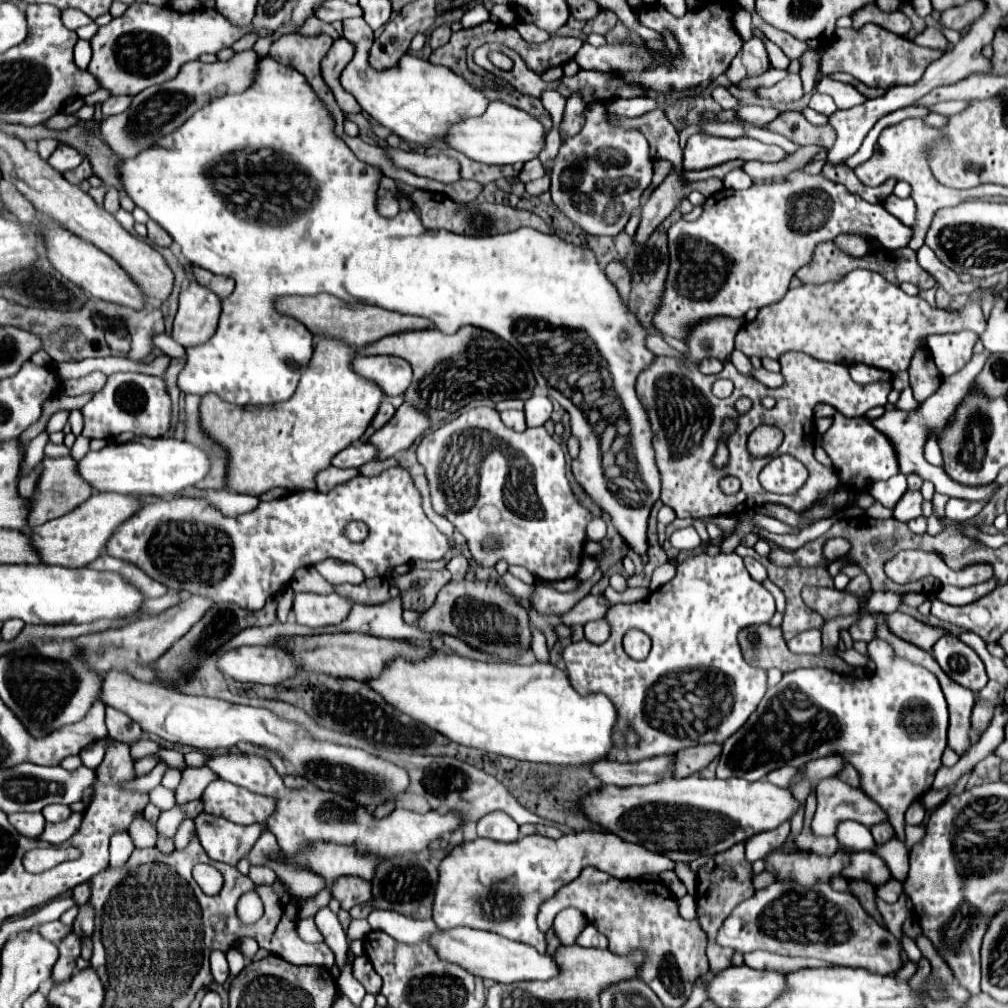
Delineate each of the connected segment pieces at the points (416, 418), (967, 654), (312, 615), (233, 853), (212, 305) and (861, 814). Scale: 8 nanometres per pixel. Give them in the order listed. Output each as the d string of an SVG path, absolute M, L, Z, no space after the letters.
M404 401L396 409L396 415L370 437L370 443L376 445L380 451L378 459L386 459L402 449L408 449L428 429L430 429L428 415L422 415L422 411Z
M950 635L940 637L932 647L932 655L942 671L962 687L976 693L988 683L982 659L960 639Z
M296 593L294 595L294 619L306 627L326 627L344 621L352 609L352 601L342 595L314 595L314 593Z
M204 811L194 819L194 823L200 845L208 857L228 865L236 865L254 847L256 839L260 839L260 831L268 829L266 823L234 825L228 819L220 819L218 815L208 815Z
M192 277L188 287L180 291L180 307L174 319L172 337L182 347L192 347L208 341L220 319L222 299L208 291L208 287L196 283Z
M838 777L820 779L820 783L816 785L816 795L818 795L818 809L816 809L816 815L812 821L812 831L816 835L834 835L838 823L842 823L842 821L858 821L866 827L888 821L888 815L872 797L868 797L862 789L850 787L848 783L840 781Z

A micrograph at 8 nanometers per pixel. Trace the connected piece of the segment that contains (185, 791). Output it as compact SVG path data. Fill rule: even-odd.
M198 767L198 769L184 769L182 771L182 781L176 789L176 805L184 805L188 801L200 799L202 791L206 789L206 785L216 779L216 775L208 769L208 767Z

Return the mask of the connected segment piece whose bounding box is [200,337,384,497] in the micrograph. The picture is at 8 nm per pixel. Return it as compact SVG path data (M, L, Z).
M322 337L308 367L300 369L302 377L296 393L280 405L240 407L224 403L216 393L202 397L204 431L230 451L226 483L232 491L258 497L274 487L288 491L314 489L316 473L330 467L338 451L364 435L384 401L384 391L352 369L354 357L356 349L352 345Z

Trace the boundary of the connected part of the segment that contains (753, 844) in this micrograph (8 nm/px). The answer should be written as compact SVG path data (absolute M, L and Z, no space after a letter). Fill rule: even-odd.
M784 823L780 825L776 831L764 831L760 835L754 835L752 839L748 839L744 843L744 853L746 853L746 859L752 863L756 859L762 859L772 847L776 845L782 845L786 841L786 835L790 833L790 825Z

